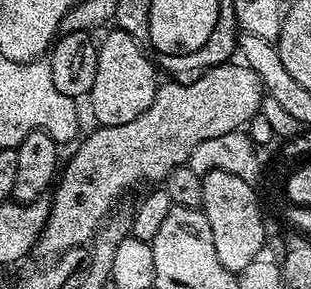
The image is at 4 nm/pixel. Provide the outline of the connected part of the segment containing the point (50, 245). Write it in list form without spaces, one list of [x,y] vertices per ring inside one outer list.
[[[245,63],[216,65],[185,82],[187,84],[163,83],[156,98],[152,98],[152,106],[148,106],[140,118],[132,118],[132,122],[124,122],[124,126],[98,126],[95,132],[81,137],[82,145],[71,154],[67,164],[65,161],[53,185],[50,217],[36,245],[39,253],[61,254],[69,248],[89,245],[95,232],[115,211],[114,203],[129,188],[138,188],[145,180],[165,181],[173,168],[187,163],[189,156],[198,152],[200,142],[237,132],[261,113],[262,82]]]

